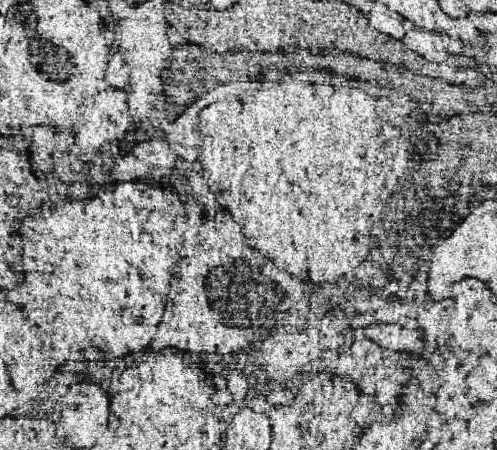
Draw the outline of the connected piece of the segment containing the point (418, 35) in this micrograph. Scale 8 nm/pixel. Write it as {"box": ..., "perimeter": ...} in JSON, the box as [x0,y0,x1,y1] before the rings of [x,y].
{"box":[404,29,446,61],"perimeter":[[[410,29],[404,35],[404,45],[410,47],[414,53],[422,55],[428,61],[444,61],[446,57],[446,49],[444,49],[444,41],[440,33],[432,33],[426,29]]]}

